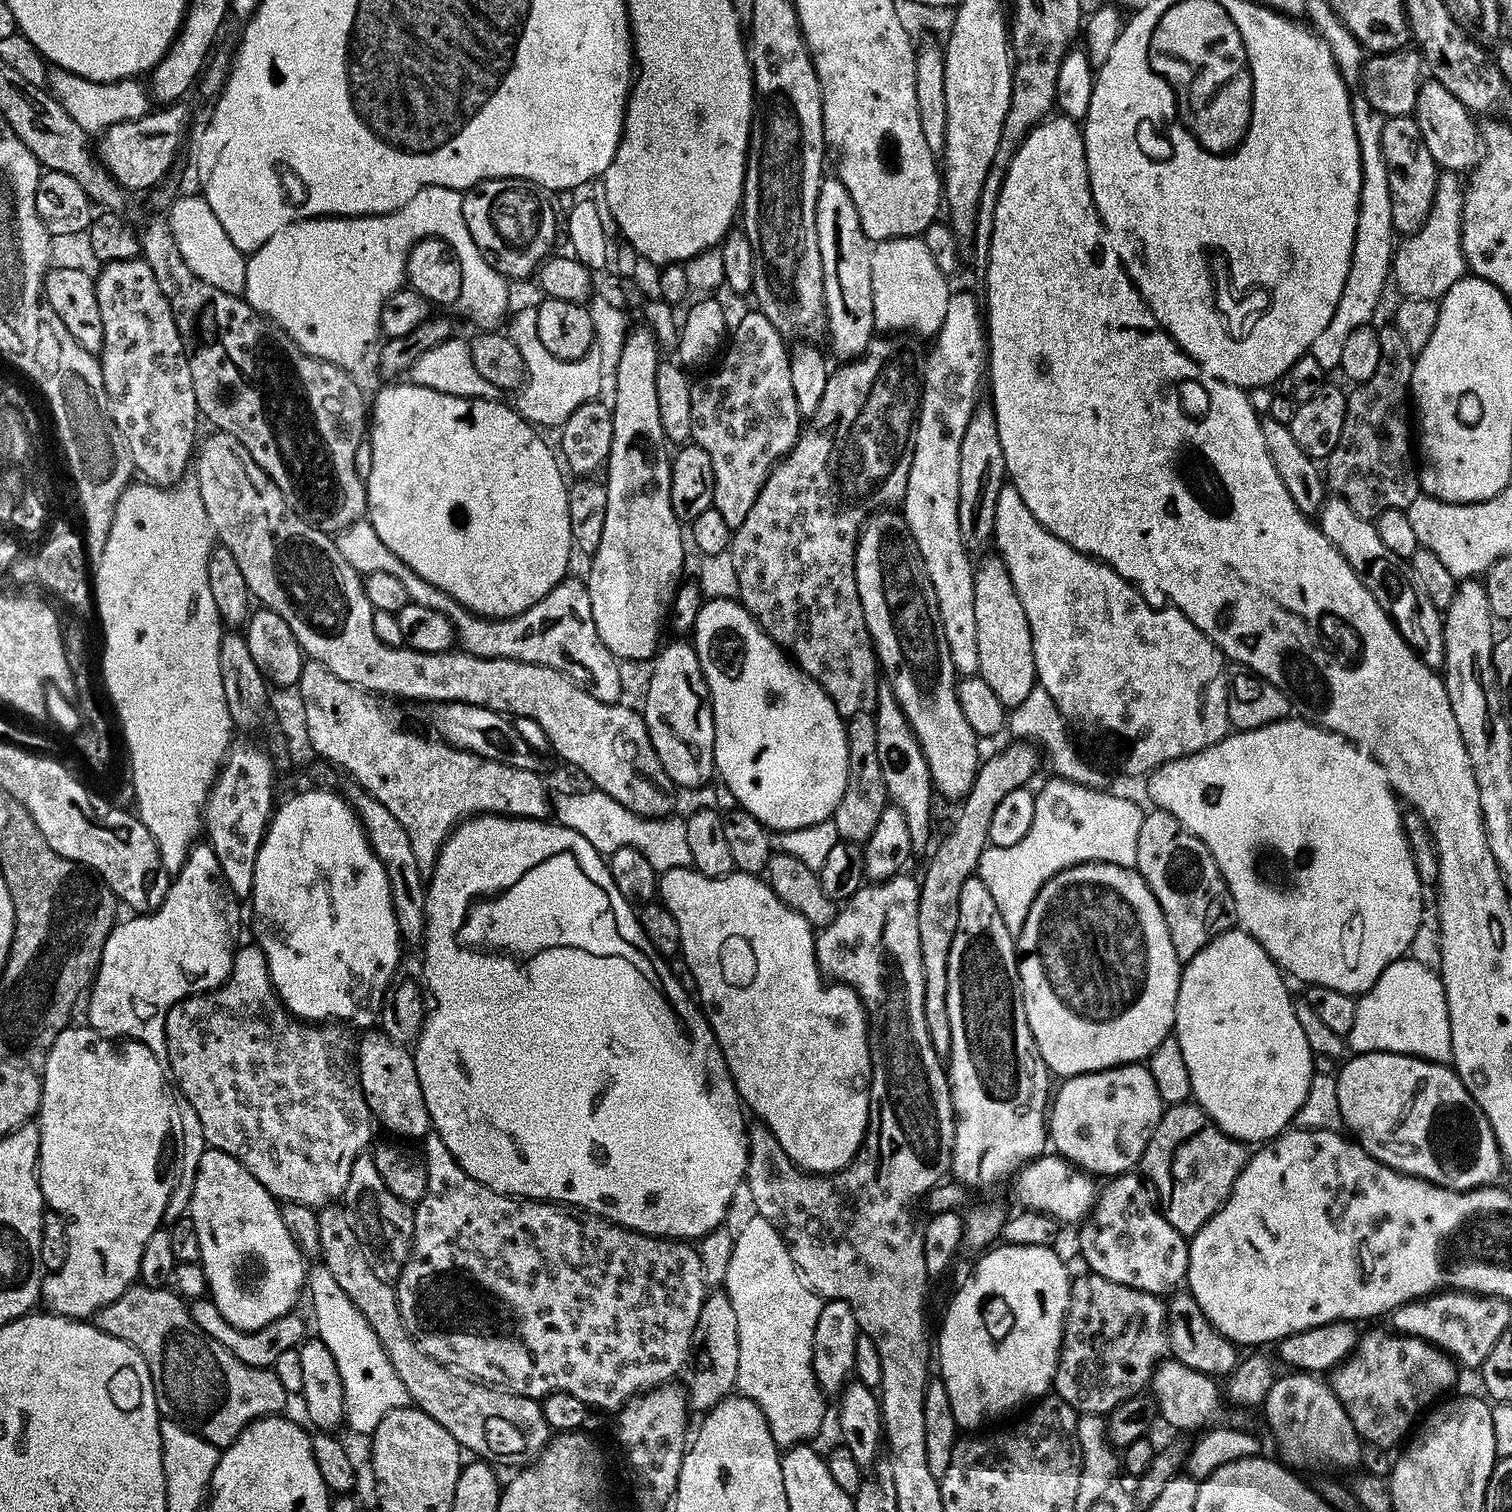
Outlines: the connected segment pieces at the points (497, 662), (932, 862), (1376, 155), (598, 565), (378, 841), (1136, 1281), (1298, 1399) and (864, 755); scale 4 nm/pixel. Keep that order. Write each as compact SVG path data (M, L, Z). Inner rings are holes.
M212 430L209 433L205 440L203 437L199 441L198 447L194 452L194 472L196 468L194 483L196 489L202 494L202 506L206 506L206 514L210 518L212 529L216 532L216 539L222 547L230 550L230 554L234 554L234 562L238 562L239 568L242 569L242 578L246 578L246 586L249 593L255 599L257 596L260 599L259 603L263 607L274 610L278 614L282 614L282 618L286 618L290 630L294 630L294 638L298 638L300 649L303 650L307 659L322 662L322 666L326 666L326 670L330 674L334 674L334 678L342 678L342 682L352 684L355 688L363 688L369 694L379 694L381 697L401 696L404 700L436 700L435 703L437 705L473 704L474 706L489 708L495 712L503 712L512 718L517 716L532 718L538 722L539 726L542 726L542 730L546 730L548 748L551 751L556 751L566 763L573 764L578 771L584 772L585 778L592 783L589 785L593 789L610 794L610 798L614 798L614 802L622 802L622 806L626 806L626 810L634 810L634 814L639 816L666 816L673 811L677 787L666 774L666 770L650 742L650 734L646 730L646 722L643 715L637 709L635 712L634 709L627 708L624 702L607 704L598 698L594 698L575 680L571 680L564 672L551 668L549 664L531 664L521 660L510 660L506 656L473 656L472 653L463 650L419 652L407 646L397 646L380 641L378 634L374 634L374 618L372 617L374 609L366 596L361 573L356 572L354 566L350 566L350 562L346 562L346 558L342 558L342 554L336 549L335 539L329 533L323 532L321 528L316 527L315 524L310 524L302 519L300 513L285 498L284 491L278 486L274 486L274 482L264 473L262 466L258 466L258 462L254 462L254 458L250 458L250 450L246 450L246 446L242 446L242 442L238 442L238 438L219 430Z
M1012 742L1009 748L1001 750L997 756L983 761L972 789L959 805L960 817L952 824L952 829L944 836L944 841L931 849L932 857L928 860L928 869L924 872L924 880L919 881L920 905L918 906L918 942L922 950L922 974L924 975L924 1009L926 1010L926 1031L930 1034L930 1042L940 1057L947 1057L950 1050L950 1014L946 1011L946 986L948 985L948 963L950 962L950 942L954 942L954 930L958 930L958 897L962 894L962 885L980 867L980 855L989 847L988 831L990 818L998 807L998 802L1010 794L1010 790L1023 788L1029 783L1032 771L1036 768L1037 749L1028 742Z
M1356 102L1352 105L1352 117L1354 118L1354 134L1358 134L1358 154L1360 155L1360 165L1362 166L1362 190L1360 191L1360 201L1358 202L1358 226L1354 230L1354 250L1350 258L1350 266L1346 274L1346 286L1342 286L1342 298L1338 298L1338 306L1322 334L1314 338L1310 354L1318 360L1318 365L1325 370L1336 370L1340 367L1342 358L1342 345L1346 343L1346 338L1350 330L1358 330L1358 326L1369 323L1373 318L1372 311L1376 308L1376 303L1380 300L1380 295L1384 292L1384 287L1390 284L1390 273L1392 271L1392 257L1394 255L1394 209L1390 206L1390 178L1386 178L1386 158L1382 154L1382 130L1386 117L1374 106L1367 102Z
M633 327L624 339L621 357L618 358L617 368L614 373L616 397L610 400L613 420L613 441L610 442L609 456L606 461L608 480L605 479L603 481L603 486L606 489L606 523L602 525L602 542L598 542L595 552L591 553L590 560L592 560L592 565L588 568L588 576L586 575L588 593L590 594L590 610L594 614L594 626L598 630L598 638L602 638L606 650L610 650L610 654L615 656L617 661L620 662L625 662L624 660L645 660L645 662L648 662L655 657L658 645L661 643L660 623L663 620L665 623L666 617L669 615L672 597L675 596L677 587L682 580L680 571L684 568L684 540L686 544L686 536L685 533L684 536L680 533L682 521L674 514L674 506L670 502L672 462L670 451L668 452L669 445L665 441L664 431L662 430L662 418L658 418L658 390L654 390L656 367L662 363L662 356L656 353L656 348L658 349L658 341L649 329L647 332L644 328L634 329Z
M352 786L346 792L346 799L360 819L360 824L364 827L364 832L368 836L368 845L374 850L376 857L382 862L386 870L386 878L390 882L390 898L392 899L392 909L394 918L398 922L400 939L405 945L423 945L424 931L426 930L426 878L418 870L418 862L414 858L414 849L410 847L410 838L406 838L406 830L402 830L402 825L378 798L374 798L370 793L365 792L359 786Z
M1135 1171L1113 1176L1105 1184L1108 1185L1099 1189L1096 1203L1092 1205L1091 1212L1084 1217L1078 1228L1080 1252L1084 1255L1085 1262L1092 1267L1089 1269L1095 1275L1110 1278L1110 1282L1118 1282L1122 1286L1130 1286L1143 1292L1171 1293L1177 1287L1175 1284L1179 1280L1181 1283L1188 1275L1188 1240L1170 1226L1170 1222L1154 1203L1145 1181Z
M1292 1370L1288 1374L1277 1375L1262 1405L1264 1418L1280 1447L1279 1459L1296 1470L1311 1464L1321 1464L1324 1470L1355 1469L1360 1464L1362 1441L1358 1430L1354 1430L1354 1422L1350 1422L1350 1414L1346 1414L1342 1402L1338 1402L1331 1383L1306 1371Z
M871 712L854 714L847 717L848 730L848 777L846 790L838 802L831 820L842 840L849 840L858 845L874 834L874 826L882 815L882 810L889 807L890 797L886 790L886 778L882 778L882 762L878 762L878 738L876 737L876 717Z

